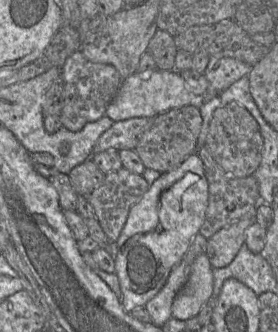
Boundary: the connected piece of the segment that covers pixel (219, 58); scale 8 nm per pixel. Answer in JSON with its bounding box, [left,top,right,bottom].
[197,54,254,102]

